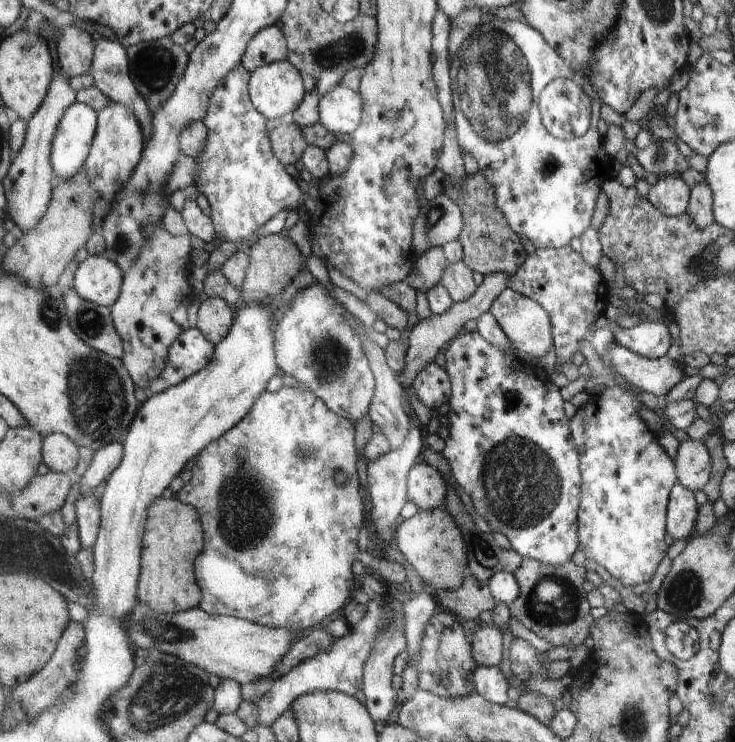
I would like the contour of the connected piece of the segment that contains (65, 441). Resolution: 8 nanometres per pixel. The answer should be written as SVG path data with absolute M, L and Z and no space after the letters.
M52 433L44 437L45 464L52 471L69 473L80 464L80 446L64 433Z

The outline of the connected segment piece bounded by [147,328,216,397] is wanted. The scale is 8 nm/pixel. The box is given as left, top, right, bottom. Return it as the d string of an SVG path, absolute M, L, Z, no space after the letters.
M197 328L185 330L169 350L160 376L148 386L148 396L156 396L193 374L200 372L213 358L216 347Z

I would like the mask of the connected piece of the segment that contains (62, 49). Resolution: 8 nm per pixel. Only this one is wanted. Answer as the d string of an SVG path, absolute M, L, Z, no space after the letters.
M68 26L62 31L56 45L56 61L70 77L82 76L92 64L92 38L86 29Z

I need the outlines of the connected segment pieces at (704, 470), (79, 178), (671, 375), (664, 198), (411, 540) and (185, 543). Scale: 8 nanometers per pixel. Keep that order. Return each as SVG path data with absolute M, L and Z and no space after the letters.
M700 440L680 442L674 462L677 462L678 484L694 493L703 490L713 474L712 455Z
M86 166L74 178L58 181L49 212L36 230L21 234L18 244L9 249L4 269L18 278L24 278L30 286L38 289L58 285L70 262L76 258L80 249L86 248L88 238L96 231L95 225L99 221L94 209L101 198L101 192L90 182Z
M622 345L608 349L602 357L613 373L620 374L628 384L641 391L652 392L660 398L676 388L686 375L682 367L665 355L662 358L650 359Z
M665 175L651 186L647 198L662 214L678 216L687 212L690 186L680 175Z
M443 507L429 511L419 510L414 516L403 519L395 534L394 546L414 566L422 581L434 590L460 589L467 575L471 574L466 568L466 546L462 540L462 532Z
M175 496L157 498L149 508L144 550L141 557L138 602L154 607L162 614L176 614L197 608L202 593L196 584L194 561L202 550L202 528L194 507Z

